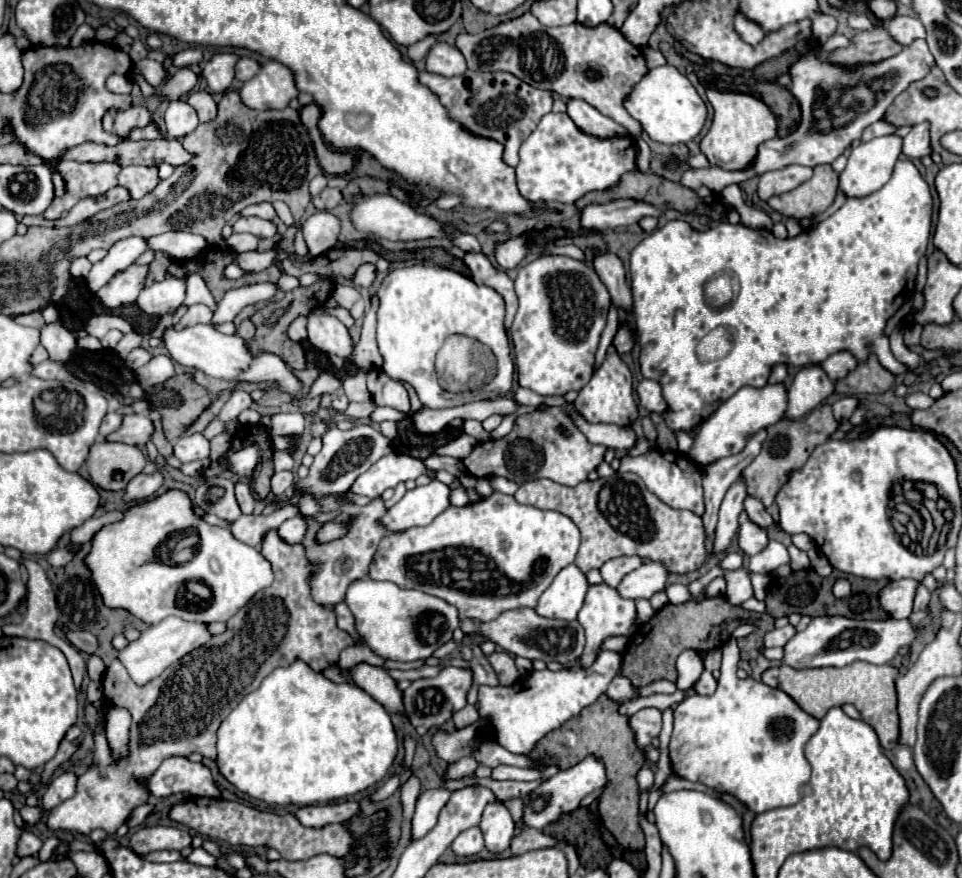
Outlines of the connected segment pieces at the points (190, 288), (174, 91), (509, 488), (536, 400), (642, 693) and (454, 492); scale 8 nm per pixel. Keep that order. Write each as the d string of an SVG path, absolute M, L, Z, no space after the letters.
M191 273L187 277L187 291L183 305L191 306L197 303L207 305L211 311L217 311L217 301L211 295L211 291L207 289L203 277L199 273Z
M179 69L173 77L169 77L161 89L161 93L165 95L165 99L179 99L179 97L185 97L193 85L197 83L197 75L189 69Z
M489 477L489 483L495 491L499 493L505 493L505 495L513 495L517 491L517 483L511 483L509 479L503 479L503 477Z
M523 387L517 389L514 399L517 399L519 405L529 405L529 407L541 405L545 401L545 397L541 397L541 395Z
M655 681L650 685L637 687L639 697L647 697L656 693L659 694L673 694L677 691L676 684L671 681Z
M459 481L457 487L451 487L451 493L449 493L449 501L457 507L463 507L469 503L469 493L467 493L467 487Z

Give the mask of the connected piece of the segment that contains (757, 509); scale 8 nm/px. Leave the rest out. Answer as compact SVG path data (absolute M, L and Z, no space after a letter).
M747 495L745 501L743 501L743 507L745 507L745 511L747 511L747 515L749 515L749 519L751 519L753 523L757 523L757 525L761 525L761 527L767 527L769 523L773 523L773 519L767 515L767 511L765 511L763 503L759 501L759 497Z

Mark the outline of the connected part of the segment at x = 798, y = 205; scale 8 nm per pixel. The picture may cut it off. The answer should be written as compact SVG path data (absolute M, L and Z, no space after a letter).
M831 165L815 167L815 173L809 181L799 185L797 189L771 197L767 203L773 211L783 217L815 217L823 213L837 195L837 173Z

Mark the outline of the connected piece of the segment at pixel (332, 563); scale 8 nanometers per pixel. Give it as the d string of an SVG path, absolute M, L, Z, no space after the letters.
M321 499L323 503L323 509L329 511L329 509L339 509L343 515L339 515L337 519L339 521L349 521L351 515L357 515L355 521L351 521L351 527L349 527L349 533L343 537L343 539L337 539L337 541L331 541L327 545L317 545L315 543L315 531L319 529L319 525L311 519L307 519L309 523L309 531L303 539L303 545L307 547L307 557L315 563L321 563L321 571L311 579L311 595L317 603L321 605L337 605L341 601L345 601L345 593L347 593L347 587L357 581L357 579L363 579L367 577L369 573L369 565L373 561L373 555L375 555L375 549L381 541L381 537L385 535L385 531L377 525L379 517L387 511L385 505L383 505L383 499L373 499L367 507L359 507L359 505L343 505L335 499Z

